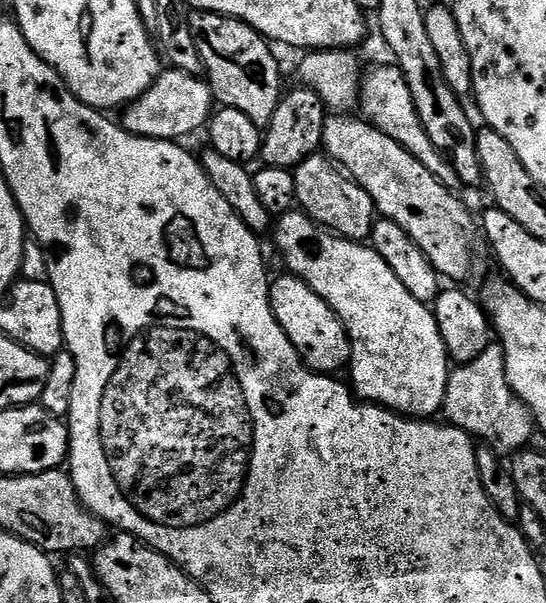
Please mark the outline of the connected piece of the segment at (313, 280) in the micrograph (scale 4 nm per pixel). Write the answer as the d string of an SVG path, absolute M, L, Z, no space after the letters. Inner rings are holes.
M299 209L279 216L275 231L285 268L310 285L346 329L352 342L350 383L355 394L405 417L435 416L444 406L450 360L433 308L410 297L406 285L394 277L394 269L371 245L334 235Z

